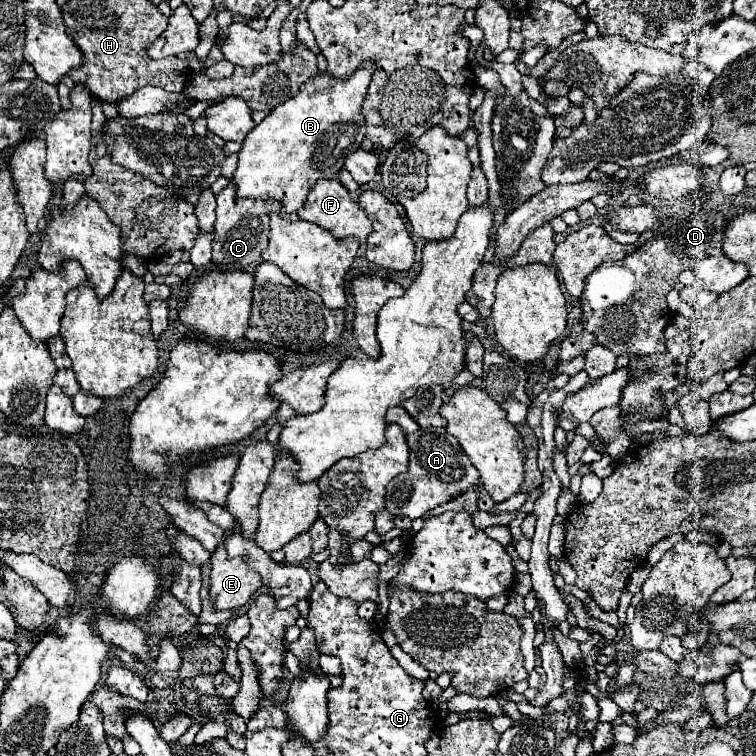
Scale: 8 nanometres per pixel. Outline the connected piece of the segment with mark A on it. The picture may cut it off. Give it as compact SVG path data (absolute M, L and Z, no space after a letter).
M445 428L417 430L407 436L409 444L409 470L395 476L387 486L385 508L395 516L421 518L427 510L455 498L457 494L467 492L473 484L479 482L479 474L469 462L467 454L461 450L457 438L453 438Z

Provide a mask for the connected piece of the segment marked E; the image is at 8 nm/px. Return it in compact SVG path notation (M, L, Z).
M219 548L211 554L209 600L215 610L241 608L261 588L261 576L247 570L241 558L227 558Z

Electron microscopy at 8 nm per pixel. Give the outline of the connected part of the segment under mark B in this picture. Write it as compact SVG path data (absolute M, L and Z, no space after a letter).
M369 62L361 64L353 78L345 82L329 74L319 74L315 80L307 80L293 100L273 108L241 142L237 170L231 178L237 188L237 198L279 202L285 214L293 214L303 206L307 192L317 180L337 178L345 164L345 156L357 150L365 138L361 102L371 74L373 64Z

